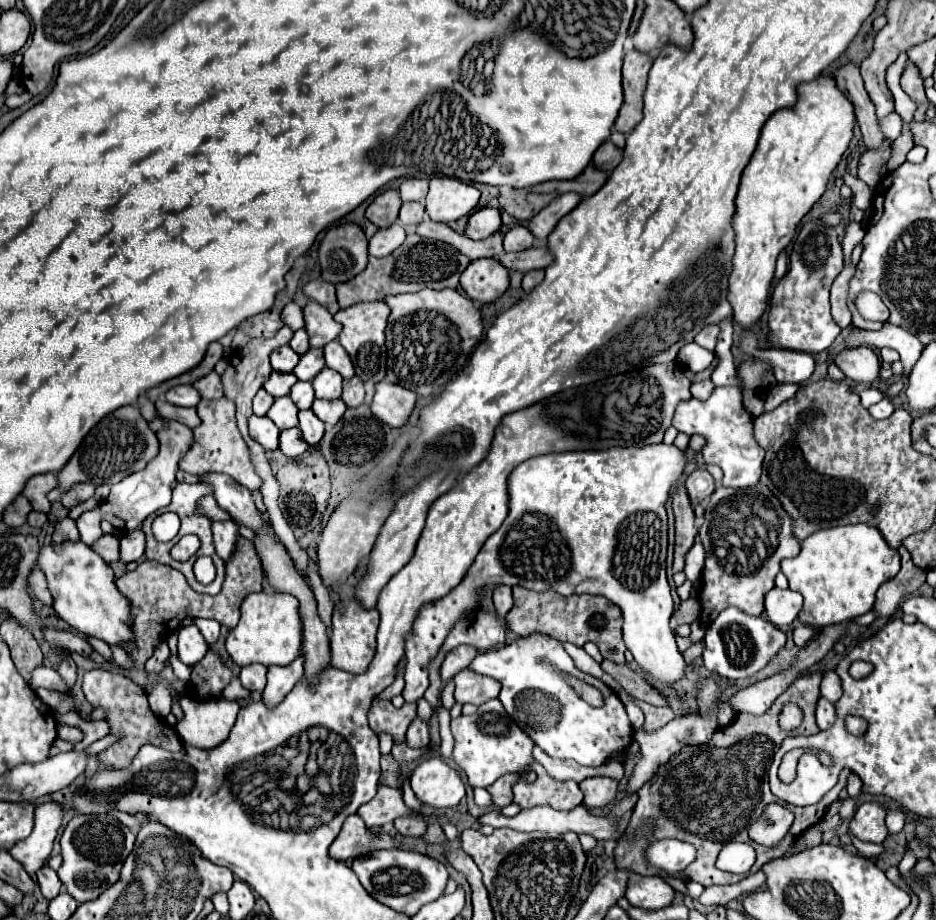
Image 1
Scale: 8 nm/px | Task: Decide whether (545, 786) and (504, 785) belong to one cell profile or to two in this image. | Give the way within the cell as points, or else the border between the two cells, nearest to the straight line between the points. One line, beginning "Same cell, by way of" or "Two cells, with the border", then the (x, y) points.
Two cells, with the border (513, 802), (513, 787), (520, 780), (529, 783), (534, 783), (537, 780), (536, 772), (534, 772), (533, 770), (526, 770)

